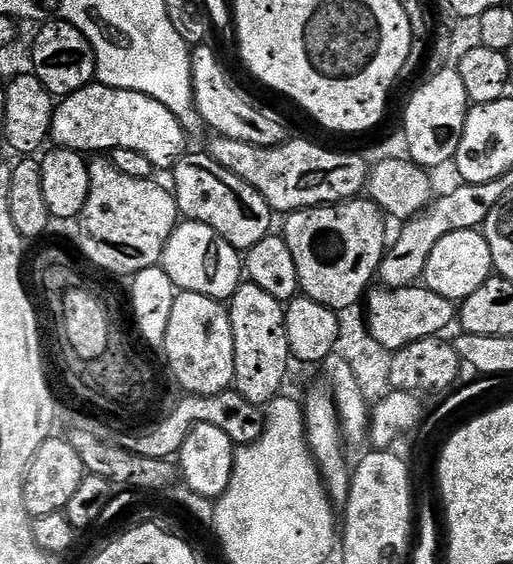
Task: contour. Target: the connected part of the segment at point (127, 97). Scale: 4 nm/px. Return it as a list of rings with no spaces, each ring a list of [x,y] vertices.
[[[92,81],[72,95],[64,95],[58,100],[51,113],[51,129],[49,139],[55,147],[64,147],[70,151],[88,153],[110,153],[116,149],[133,149],[133,153],[141,153],[149,157],[152,168],[174,168],[175,163],[185,153],[183,147],[187,139],[183,136],[184,124],[161,101],[151,99],[145,93],[137,93],[129,89],[117,89],[105,86],[98,81]]]

